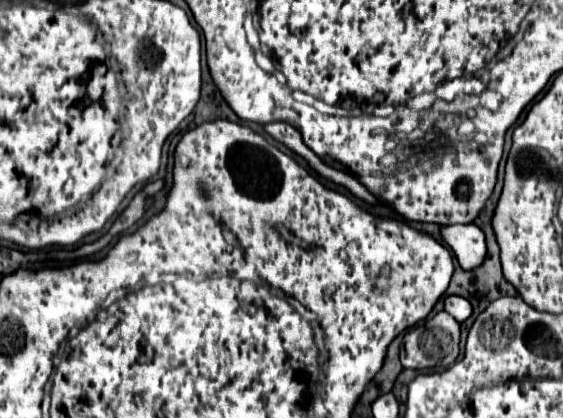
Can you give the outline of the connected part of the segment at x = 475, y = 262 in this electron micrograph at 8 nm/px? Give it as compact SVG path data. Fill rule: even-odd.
M449 225L441 227L443 241L455 253L461 269L477 269L485 261L485 235L477 225Z

